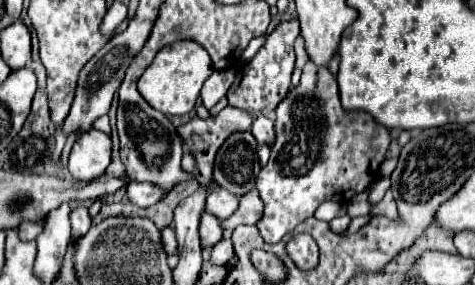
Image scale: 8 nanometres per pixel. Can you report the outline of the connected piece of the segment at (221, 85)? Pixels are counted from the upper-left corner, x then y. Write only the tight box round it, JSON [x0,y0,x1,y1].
[201,68,235,108]

